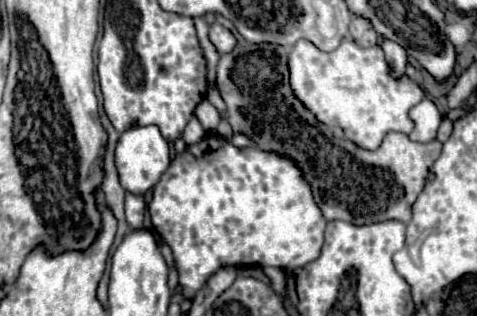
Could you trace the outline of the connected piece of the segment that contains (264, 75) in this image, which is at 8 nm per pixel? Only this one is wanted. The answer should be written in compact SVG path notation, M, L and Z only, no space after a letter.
M238 43L230 53L224 53L216 87L226 103L226 119L232 131L250 137L260 151L274 151L294 161L326 221L342 219L352 225L388 219L410 221L410 207L430 177L430 165L440 155L442 145L438 141L416 143L408 135L388 133L378 149L368 151L332 135L294 95L288 73L288 49L274 43Z

